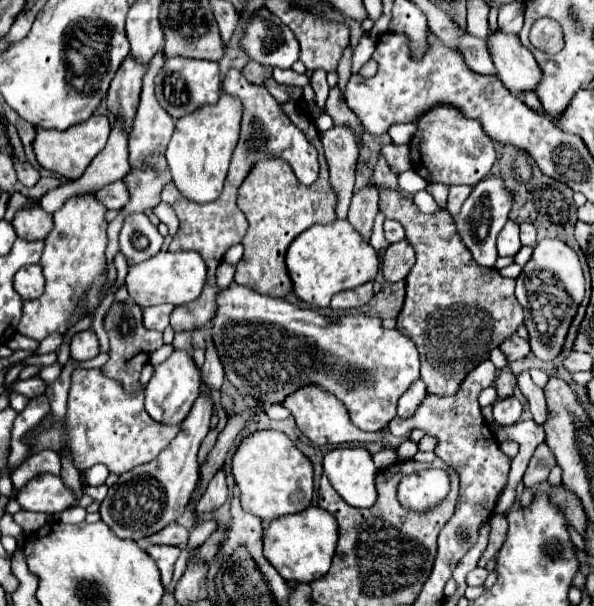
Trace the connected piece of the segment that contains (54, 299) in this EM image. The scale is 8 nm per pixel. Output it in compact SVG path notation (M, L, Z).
M81 194L79 198L69 198L53 214L53 230L45 238L45 248L41 256L41 268L47 278L45 292L39 300L23 302L23 316L17 332L31 336L33 340L43 340L51 332L65 332L69 316L75 310L79 298L87 296L87 310L93 310L101 300L101 286L105 282L105 246L107 246L107 208L95 194Z

